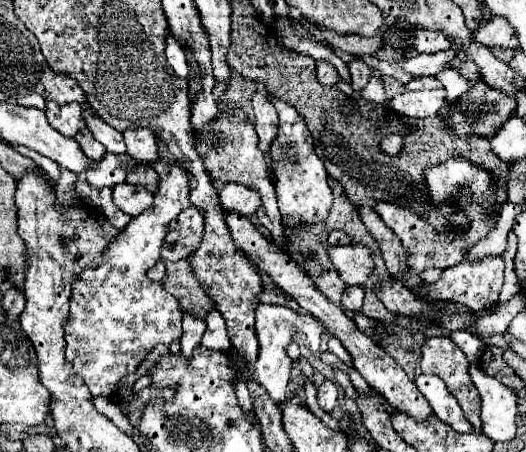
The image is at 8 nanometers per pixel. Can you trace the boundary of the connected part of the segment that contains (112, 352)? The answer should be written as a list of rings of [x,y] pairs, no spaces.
[[[177,163],[169,177],[159,181],[153,207],[133,217],[119,235],[103,249],[103,263],[83,269],[71,295],[71,309],[65,323],[65,359],[83,377],[93,397],[113,395],[125,375],[137,373],[149,355],[149,347],[175,343],[181,335],[183,313],[173,295],[161,283],[147,277],[147,269],[161,261],[169,221],[191,207],[187,171]]]

